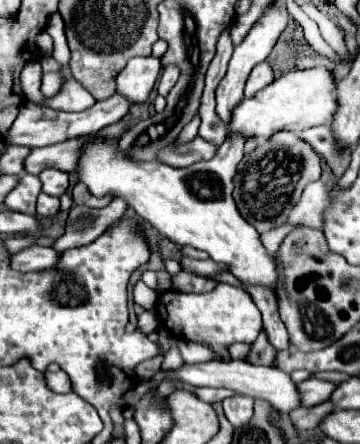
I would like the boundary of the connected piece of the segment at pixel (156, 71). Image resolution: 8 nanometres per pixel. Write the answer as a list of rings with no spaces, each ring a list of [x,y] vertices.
[[[134,57],[118,73],[118,89],[132,105],[146,103],[150,91],[162,75],[162,61],[158,57]]]

